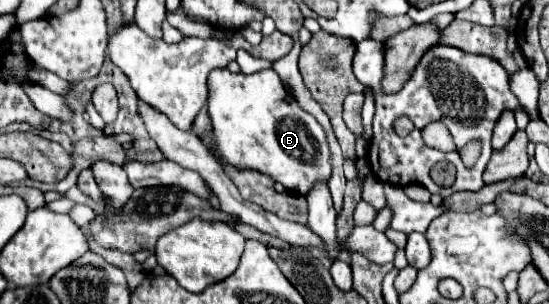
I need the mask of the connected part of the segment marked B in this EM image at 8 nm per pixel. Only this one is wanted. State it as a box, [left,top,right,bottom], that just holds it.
[207,69,329,195]

